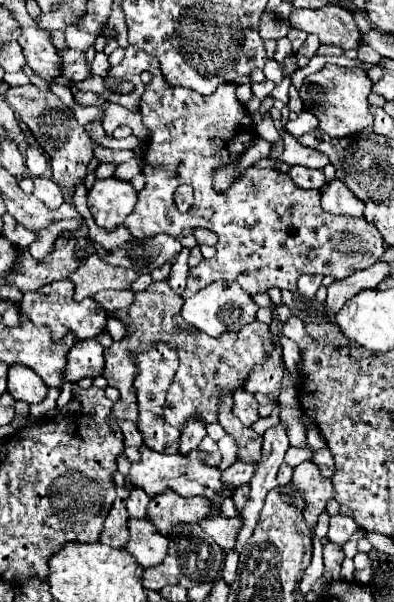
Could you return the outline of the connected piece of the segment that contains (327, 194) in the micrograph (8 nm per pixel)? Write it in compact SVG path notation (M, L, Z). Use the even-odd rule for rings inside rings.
M337 178L321 188L321 206L325 212L337 214L337 216L353 216L361 218L365 204L353 196L353 192L339 182Z

